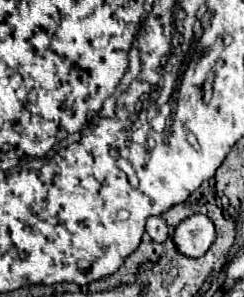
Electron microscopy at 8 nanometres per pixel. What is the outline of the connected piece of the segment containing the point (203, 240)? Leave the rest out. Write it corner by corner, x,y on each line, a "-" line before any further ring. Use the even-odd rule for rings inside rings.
194,214
176,226
172,242
176,250
188,258
204,256
214,242
214,224
204,214

